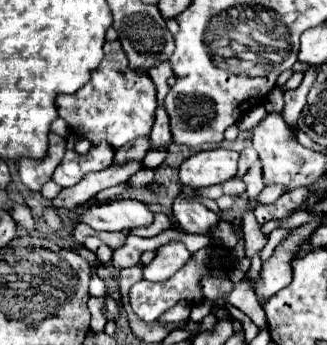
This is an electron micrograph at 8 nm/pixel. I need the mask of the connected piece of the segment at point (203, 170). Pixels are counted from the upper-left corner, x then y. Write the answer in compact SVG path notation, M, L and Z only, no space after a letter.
M213 148L193 154L181 164L181 182L193 188L213 186L231 180L237 174L239 154L229 148Z

